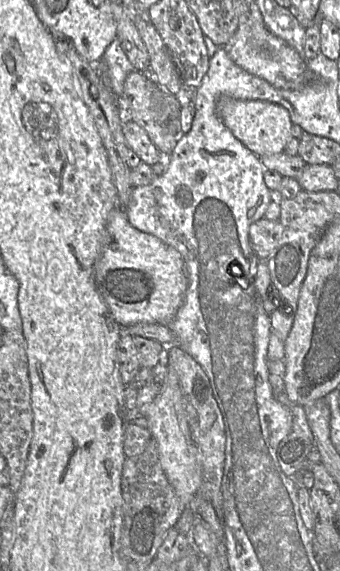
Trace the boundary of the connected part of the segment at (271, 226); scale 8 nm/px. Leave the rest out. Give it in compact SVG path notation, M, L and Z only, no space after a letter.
M265 218L254 222L249 228L249 240L258 260L266 261L277 247L282 235L279 220Z

